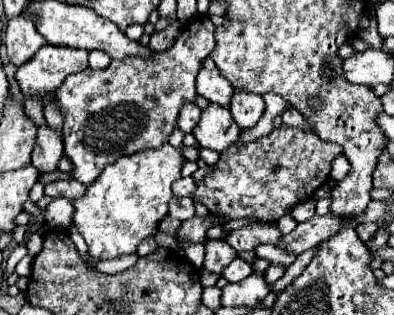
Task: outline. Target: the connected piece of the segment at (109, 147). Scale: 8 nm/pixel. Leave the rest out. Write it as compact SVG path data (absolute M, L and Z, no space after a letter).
M199 16L183 28L173 48L149 62L143 58L111 60L105 70L87 68L65 78L55 100L63 114L65 156L73 164L69 174L77 182L89 186L107 164L143 148L159 148L169 138L181 106L197 96L193 82L201 62L211 54L213 32L215 24Z

